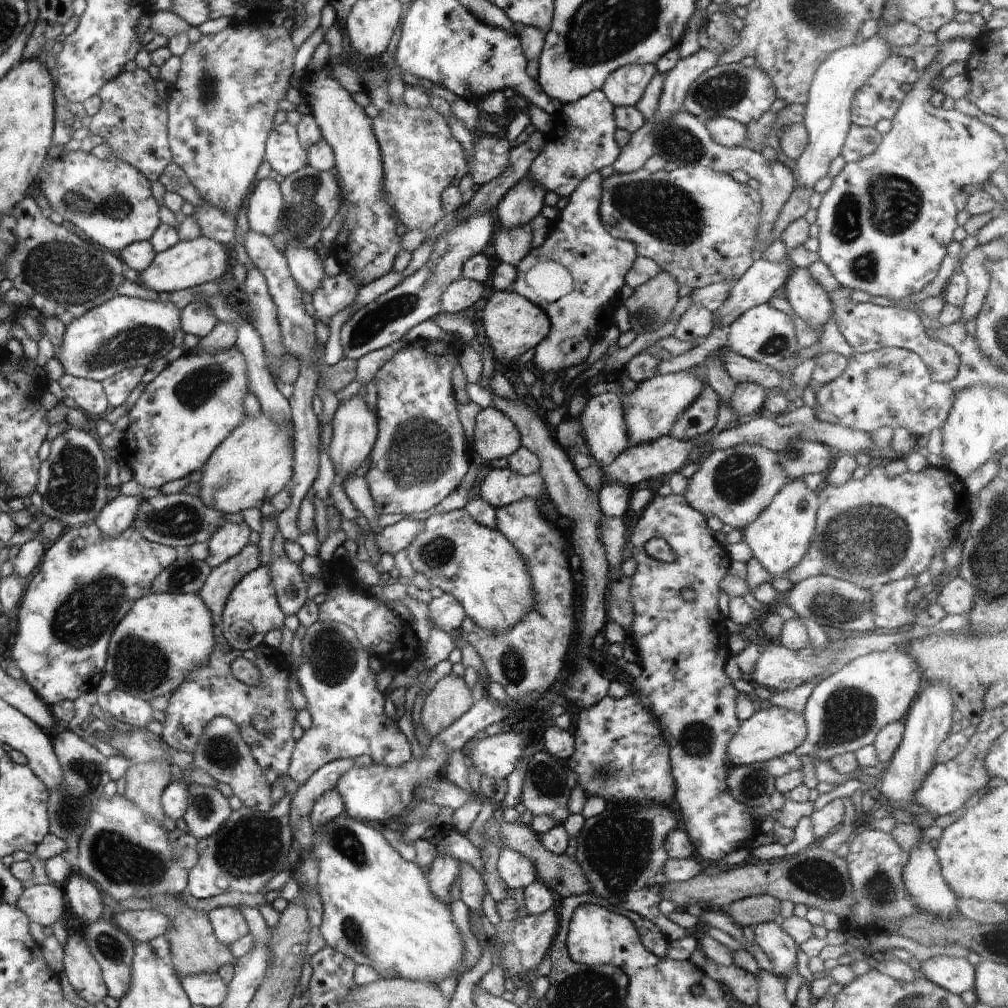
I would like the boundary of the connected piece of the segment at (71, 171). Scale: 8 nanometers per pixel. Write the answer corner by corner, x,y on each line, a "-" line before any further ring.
79,149
47,164
41,176
37,190
46,195
52,211
56,210
63,222
70,223
78,234
105,251
119,254
126,246
150,241
161,224
160,208
152,196
151,183
126,162
100,160

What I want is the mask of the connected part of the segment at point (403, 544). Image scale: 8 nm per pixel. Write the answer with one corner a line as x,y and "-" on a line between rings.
403,518
394,525
382,528
375,536
376,548
383,554
394,556
400,550
406,550
414,538
424,530
424,521

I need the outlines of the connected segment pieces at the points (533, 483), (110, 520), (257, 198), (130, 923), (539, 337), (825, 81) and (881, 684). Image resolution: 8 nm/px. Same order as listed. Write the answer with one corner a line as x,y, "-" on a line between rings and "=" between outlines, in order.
509,468
491,469
481,485
480,496
496,510
524,498
539,501
547,493
539,472
522,476
514,474
=
147,491
138,496
119,495
111,502
108,502
98,518
95,526
101,528
108,538
118,538
124,530
130,529
136,521
137,512
145,501
=
274,178
260,180
254,186
248,200
246,218
250,228
258,234
264,234
270,240
278,232
278,222
282,214
283,197
280,184
=
126,910
115,914
112,920
132,940
149,942
165,935
170,928
166,914
152,910
=
512,290
496,291
484,308
482,320
484,320
486,336
494,348
495,360
501,362
518,360
527,350
536,348
552,330
546,312
=
880,36
860,41
851,46
838,48
818,66
808,90
803,124
808,132
809,142
797,159
794,180
795,188
816,189
817,183
826,177
831,162
839,155
852,125
850,110
856,92
874,75
876,68
891,56
890,44
=
889,648
859,656
812,690
803,712
808,728
806,740
794,754
829,762
834,756
872,745
883,726
904,720
922,684
917,664
899,650

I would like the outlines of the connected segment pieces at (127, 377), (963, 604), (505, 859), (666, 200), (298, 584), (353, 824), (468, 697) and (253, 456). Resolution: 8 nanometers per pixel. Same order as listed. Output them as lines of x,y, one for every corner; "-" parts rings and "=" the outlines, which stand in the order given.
134,367
122,370
111,378
102,380
102,388
106,394
108,406
111,409
122,406
129,398
130,393
140,382
146,373
146,367
=
959,575
952,578
936,599
936,605
942,606
946,614
968,614
974,606
974,588
970,582
962,580
=
500,848
496,862
497,870
507,889
526,889
537,880
537,872
533,863
516,850
=
680,165
670,173
664,169
652,173
641,167
630,174
613,173
601,182
602,198
598,212
608,234
630,242
638,256
654,260
660,270
670,274
679,286
694,290
718,282
734,284
752,266
761,199
757,190
736,182
730,173
692,165
=
285,556
273,557
272,564
269,566
270,576
274,584
275,596
282,614
284,616
296,615
308,600
307,589
309,588
309,577
301,571
301,566
292,562
=
345,813
336,816
332,822
313,828
314,836
312,836
312,846
308,850
308,855
318,860
318,878
316,878
316,892
320,896
322,902
322,921
316,932
321,933
325,943
330,948
334,948
337,952
352,958
354,963
358,965
367,965
374,968
380,976
388,978
408,978
409,980
420,980
420,982
428,982
428,984
439,984
446,978
458,970
458,966
462,964
464,958
464,940
458,932
458,928
452,920
449,904
444,904
442,900
438,900
430,888
428,888
427,874
422,872
420,867
412,861
406,861
384,838
380,826
367,824
366,822
354,820
=
448,674
429,690
422,708
422,726
430,738
446,730
474,704
472,692
462,676
=
270,414
244,416
205,463
199,498
207,508
238,513
259,508
287,488
294,468
294,426
278,424

